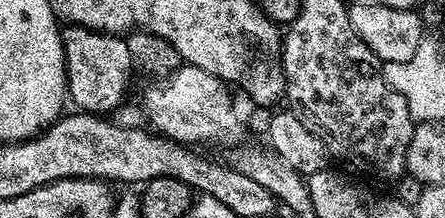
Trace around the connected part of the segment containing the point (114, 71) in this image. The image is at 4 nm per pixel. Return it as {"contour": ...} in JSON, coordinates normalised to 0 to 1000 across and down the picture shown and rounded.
{"contour":[[[153,115],[142,138],[144,321],[153,349],[151,440],[173,505],[209,528],[243,528],[279,463],[288,367],[299,335],[297,257],[285,183],[256,151],[218,151],[180,115]]]}

